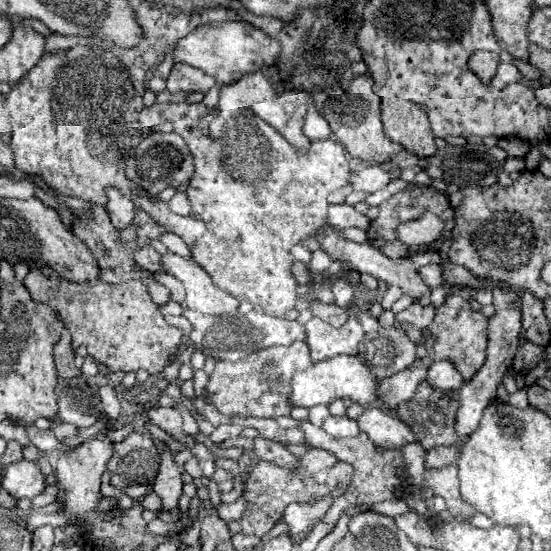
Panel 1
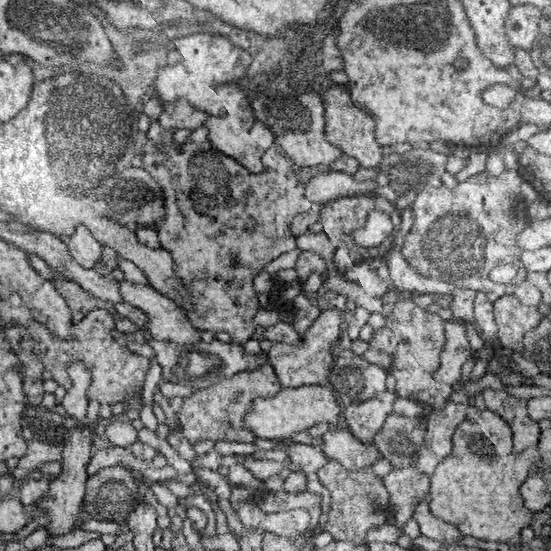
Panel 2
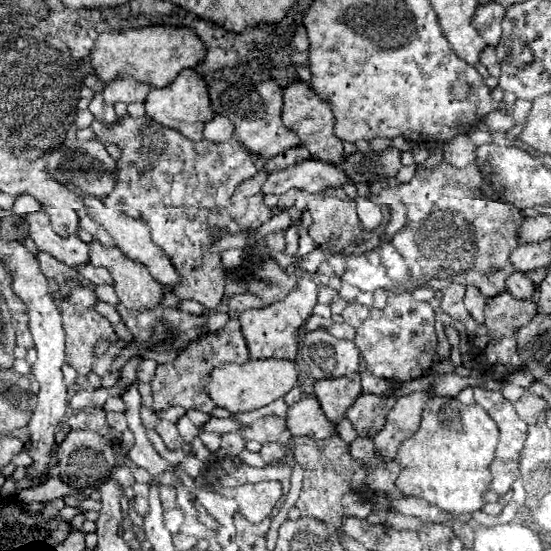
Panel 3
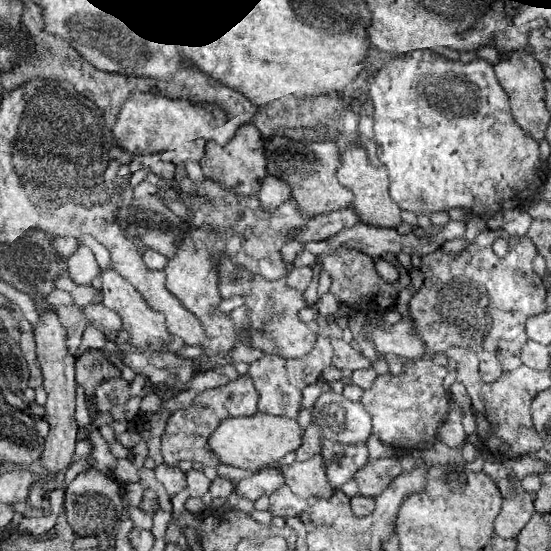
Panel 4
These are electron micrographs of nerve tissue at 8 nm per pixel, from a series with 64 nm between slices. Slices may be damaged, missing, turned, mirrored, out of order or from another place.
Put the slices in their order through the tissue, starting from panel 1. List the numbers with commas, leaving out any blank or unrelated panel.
1, 2, 3, 4

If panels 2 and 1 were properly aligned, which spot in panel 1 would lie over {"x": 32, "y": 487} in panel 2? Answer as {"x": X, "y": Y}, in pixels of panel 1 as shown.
{"x": 60, "y": 449}

